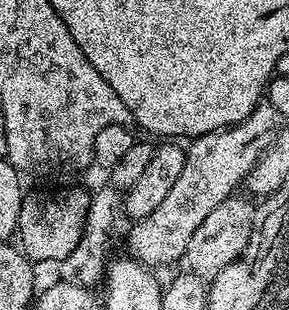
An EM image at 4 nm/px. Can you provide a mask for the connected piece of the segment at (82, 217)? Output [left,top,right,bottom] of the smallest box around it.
[17,189,90,263]

